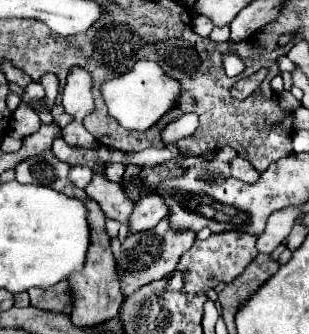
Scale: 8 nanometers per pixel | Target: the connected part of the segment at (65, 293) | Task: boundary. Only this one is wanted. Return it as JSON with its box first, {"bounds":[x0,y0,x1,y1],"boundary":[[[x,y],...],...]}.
{"bounds":[29,280,71,312],"boundary":[[[67,280],[61,284],[55,284],[51,288],[31,288],[29,290],[31,296],[31,306],[37,306],[41,310],[49,310],[49,312],[71,312],[71,294],[69,294],[69,286]]]}

